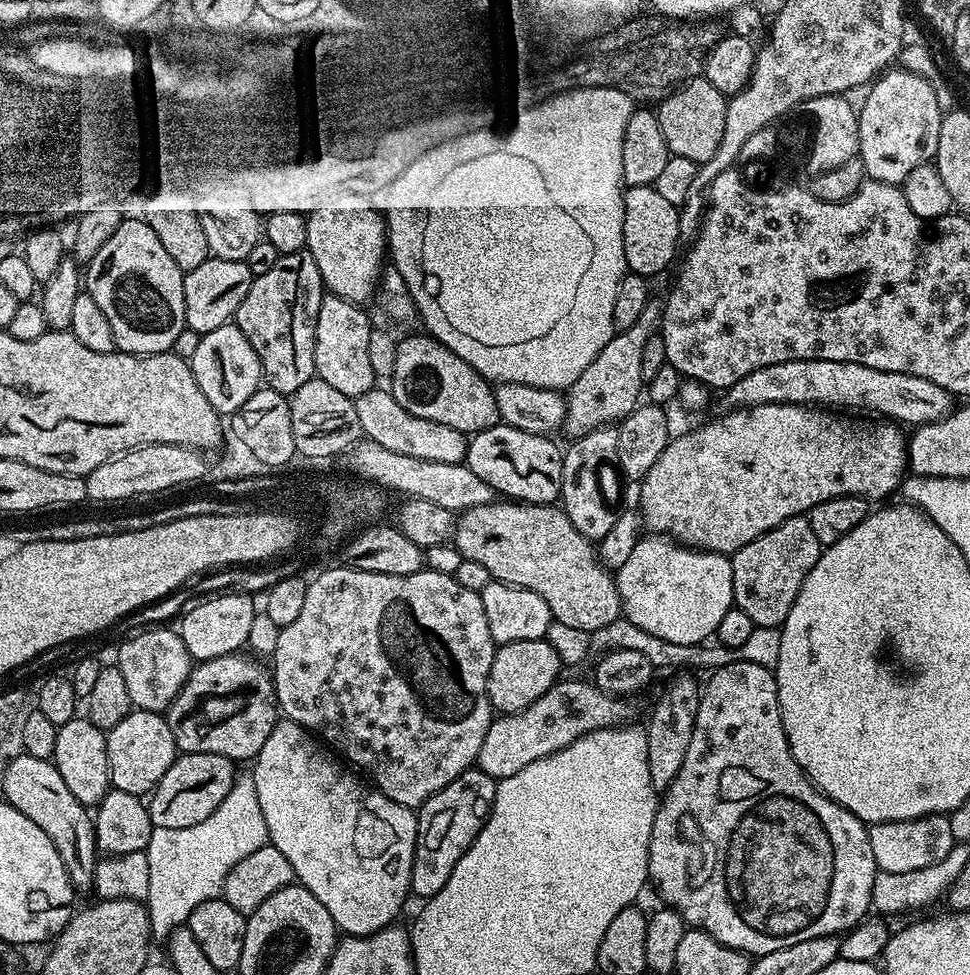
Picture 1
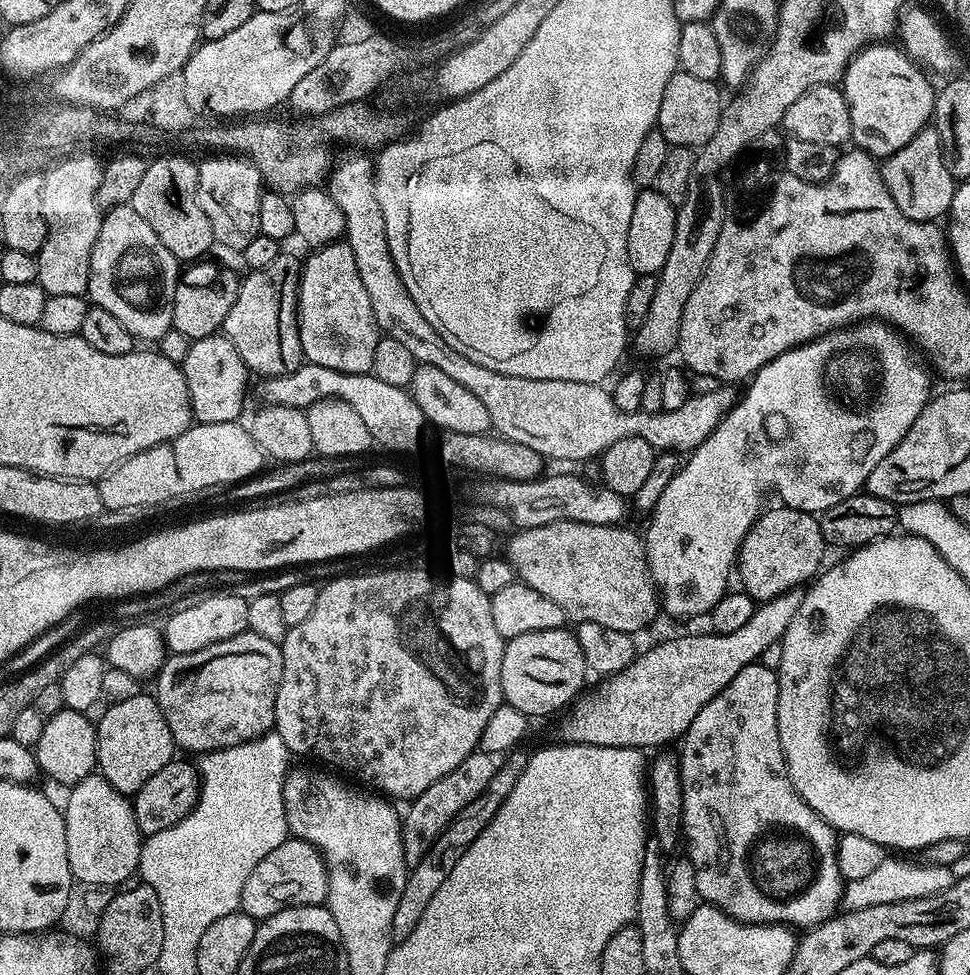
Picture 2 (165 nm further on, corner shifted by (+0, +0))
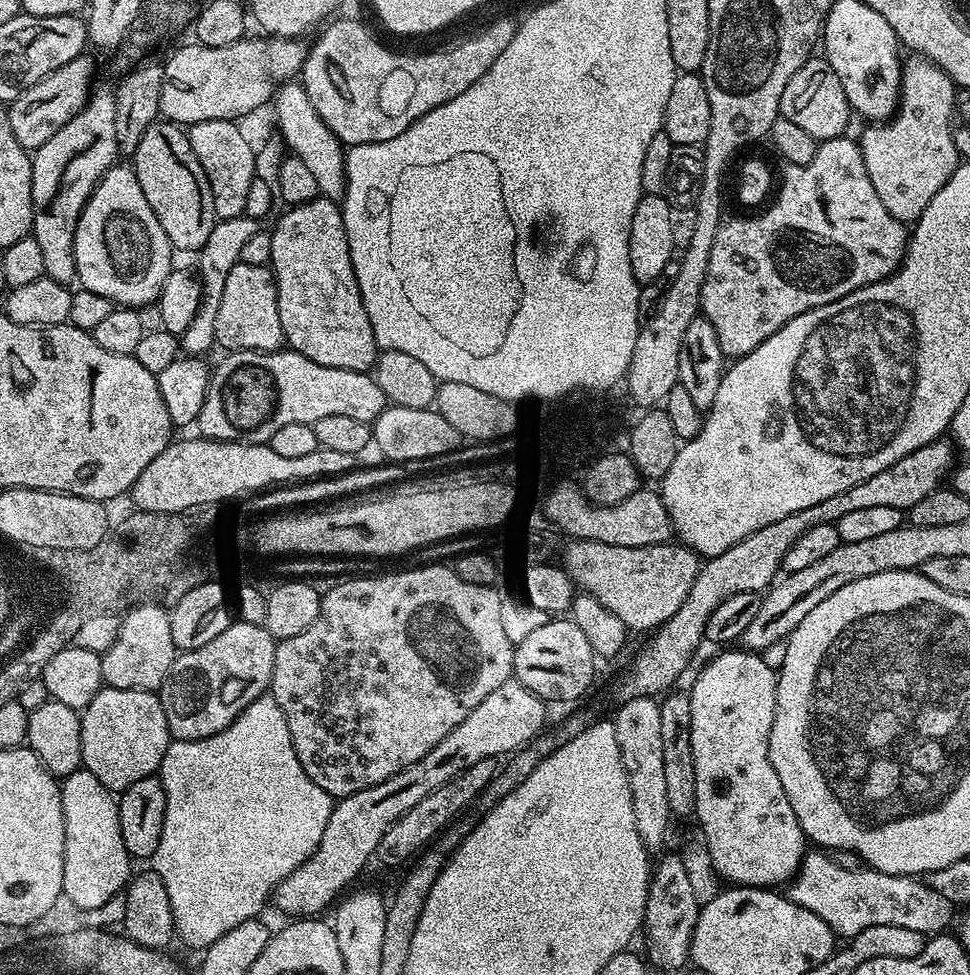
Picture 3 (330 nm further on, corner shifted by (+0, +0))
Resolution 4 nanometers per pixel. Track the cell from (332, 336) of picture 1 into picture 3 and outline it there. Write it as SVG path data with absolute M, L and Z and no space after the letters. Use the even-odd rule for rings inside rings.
M319 195L315 200L307 200L304 204L294 204L287 209L288 213L277 222L276 228L271 229L274 250L272 251L272 272L276 275L276 293L278 294L278 310L282 318L282 330L287 347L293 352L301 352L310 362L318 362L318 366L337 368L338 370L354 370L355 372L368 372L375 369L378 349L374 330L370 322L370 314L366 314L366 306L362 302L362 294L358 290L358 278L354 278L354 262L350 262L350 246L344 229L344 213L341 205L327 196Z

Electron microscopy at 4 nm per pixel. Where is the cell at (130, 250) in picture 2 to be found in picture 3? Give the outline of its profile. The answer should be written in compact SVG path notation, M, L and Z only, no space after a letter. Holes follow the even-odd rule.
M113 166L105 172L78 218L74 234L76 280L79 287L94 290L94 294L102 294L102 298L110 298L113 305L140 310L143 304L151 300L153 303L159 297L160 287L174 267L174 249L162 226L158 226L158 218L154 218L154 210L150 210L150 202L146 202L146 194L142 194L135 172L131 167L120 167Z

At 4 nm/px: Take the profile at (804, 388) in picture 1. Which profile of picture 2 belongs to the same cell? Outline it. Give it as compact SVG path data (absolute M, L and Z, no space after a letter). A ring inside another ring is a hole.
M344 156L340 161L331 165L326 177L326 190L334 202L338 202L338 210L344 215L343 239L354 250L354 266L358 266L358 275L362 277L362 286L366 286L366 295L370 297L370 306L374 309L374 318L381 333L394 342L402 342L410 354L414 354L417 365L429 364L442 374L454 378L454 382L466 386L482 406L490 413L492 428L506 440L513 440L522 446L530 446L530 450L538 450L538 454L545 458L553 456L556 460L588 460L591 456L599 457L607 448L614 446L622 438L641 436L650 442L657 450L675 450L680 454L691 453L697 448L722 422L722 418L732 409L738 399L738 392L732 386L716 386L709 392L689 395L678 410L669 412L650 412L643 410L628 410L620 412L621 405L613 398L611 391L604 384L587 384L586 382L562 382L561 380L539 380L538 378L518 378L514 374L498 374L498 370L490 370L486 366L478 366L468 358L458 354L444 339L422 318L418 306L408 296L402 278L396 272L394 260L386 242L386 224L382 222L382 208L378 206L376 197L376 181L374 179L374 164L364 156Z

